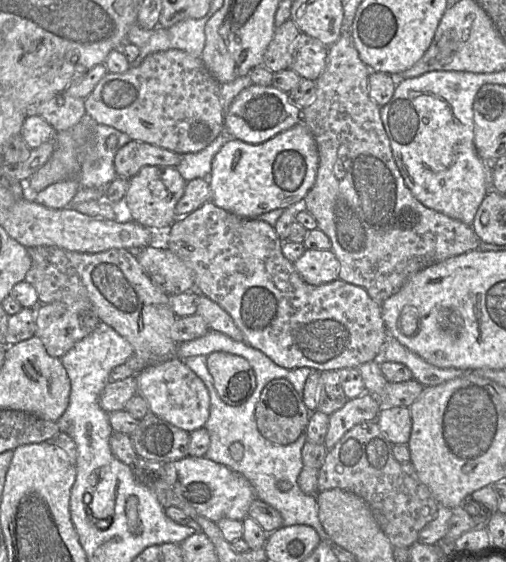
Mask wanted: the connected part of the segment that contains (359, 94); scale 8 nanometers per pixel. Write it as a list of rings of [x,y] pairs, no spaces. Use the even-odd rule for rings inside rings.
[[[342,33],[339,39],[328,47],[326,65],[323,72],[316,81],[316,93],[311,103],[302,109],[302,122],[312,134],[316,143],[319,155],[319,166],[316,180],[313,187],[302,200],[302,208],[309,212],[317,222],[317,228],[325,233],[331,241],[331,250],[339,261],[339,276],[341,280],[360,286],[366,290],[368,295],[381,304],[387,298],[397,293],[402,286],[417,272],[424,268],[446,260],[450,257],[461,255],[471,250],[477,250],[480,240],[473,231],[471,225],[467,225],[457,219],[453,219],[427,208],[417,200],[410,189],[406,186],[404,179],[398,169],[393,157],[390,140],[387,136],[380,115],[380,106],[371,99],[369,95],[369,76],[371,70],[360,59],[357,49],[354,46],[352,33]]]

